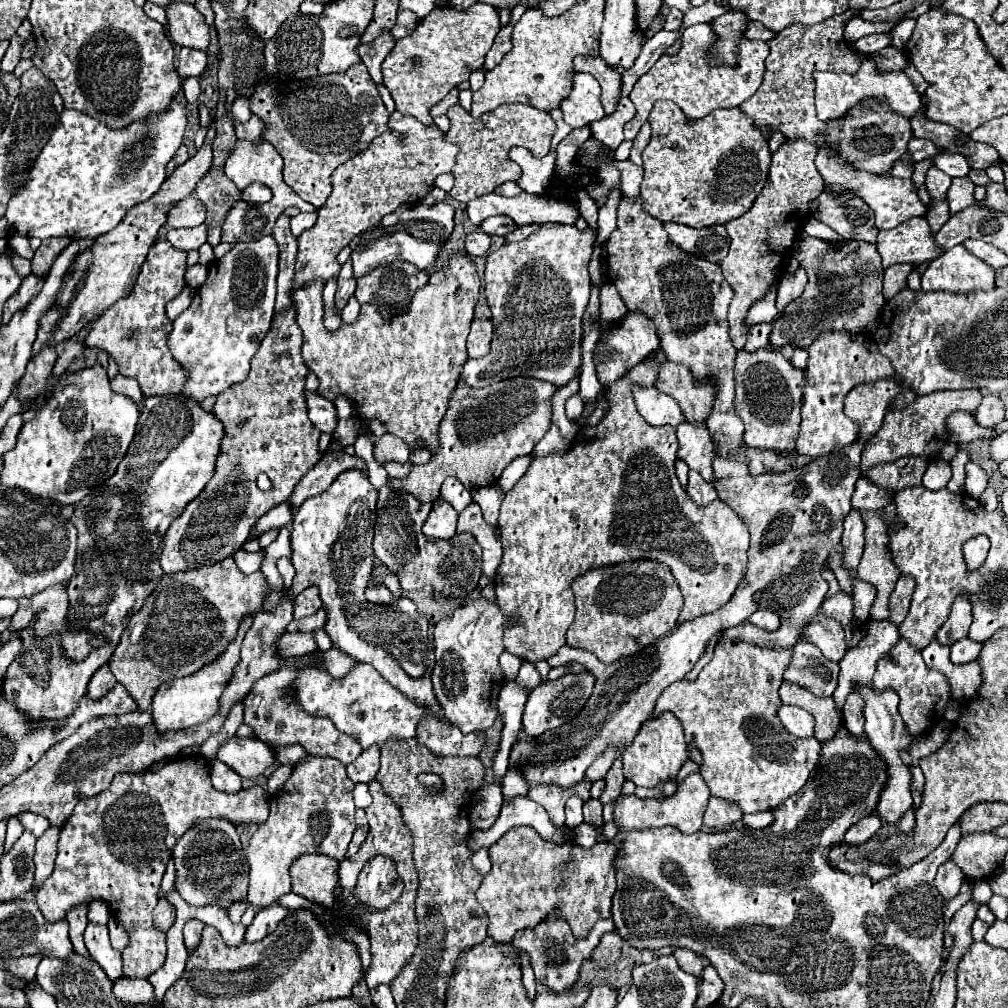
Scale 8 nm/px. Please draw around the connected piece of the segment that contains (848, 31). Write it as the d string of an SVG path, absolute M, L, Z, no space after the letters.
M852 17L850 23L844 25L844 39L854 43L864 35L886 33L886 31L892 31L892 27L888 27L888 23L870 23L870 21L862 21L860 17Z

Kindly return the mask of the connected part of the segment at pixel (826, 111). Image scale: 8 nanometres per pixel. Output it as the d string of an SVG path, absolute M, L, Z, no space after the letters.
M858 53L858 55L862 59L862 67L860 67L860 71L856 75L848 75L848 73L820 73L820 71L814 73L818 117L822 121L842 117L842 115L846 115L846 111L850 107L858 105L858 101L864 99L864 97L886 99L896 113L900 113L904 117L912 117L918 111L918 107L920 107L920 95L916 93L912 81L906 77L906 73L904 71L878 73L874 61L870 59L870 55L866 55L866 53Z

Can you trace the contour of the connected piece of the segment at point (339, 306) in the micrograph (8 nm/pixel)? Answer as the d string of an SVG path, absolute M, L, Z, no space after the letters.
M346 261L342 265L342 271L338 275L338 289L336 289L336 297L334 297L334 303L336 303L336 313L340 313L344 309L344 305L348 303L348 299L354 295L356 291L356 279L352 277L352 263Z

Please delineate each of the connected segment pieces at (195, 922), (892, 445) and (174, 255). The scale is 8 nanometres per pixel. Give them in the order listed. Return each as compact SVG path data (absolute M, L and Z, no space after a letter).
M190 919L190 921L184 925L184 945L186 945L188 953L198 947L202 927L204 927L204 923L202 923L200 919Z
M958 389L958 391L934 391L930 395L918 397L912 403L904 405L902 409L888 407L884 415L884 423L876 435L872 435L862 451L862 461L860 461L860 477L866 477L866 471L870 467L880 465L882 461L896 461L900 457L916 455L924 459L936 459L948 439L948 429L946 429L946 419L954 411L966 411L970 415L976 413L978 405L982 401L982 393L978 389Z
M166 239L156 241L150 247L132 291L102 313L86 337L86 345L106 351L116 361L122 375L138 379L144 397L174 395L182 393L184 387L184 367L180 367L180 363L176 363L168 351L168 333L172 331L172 321L166 317L166 303L174 299L186 285L184 275L186 253L172 247Z

